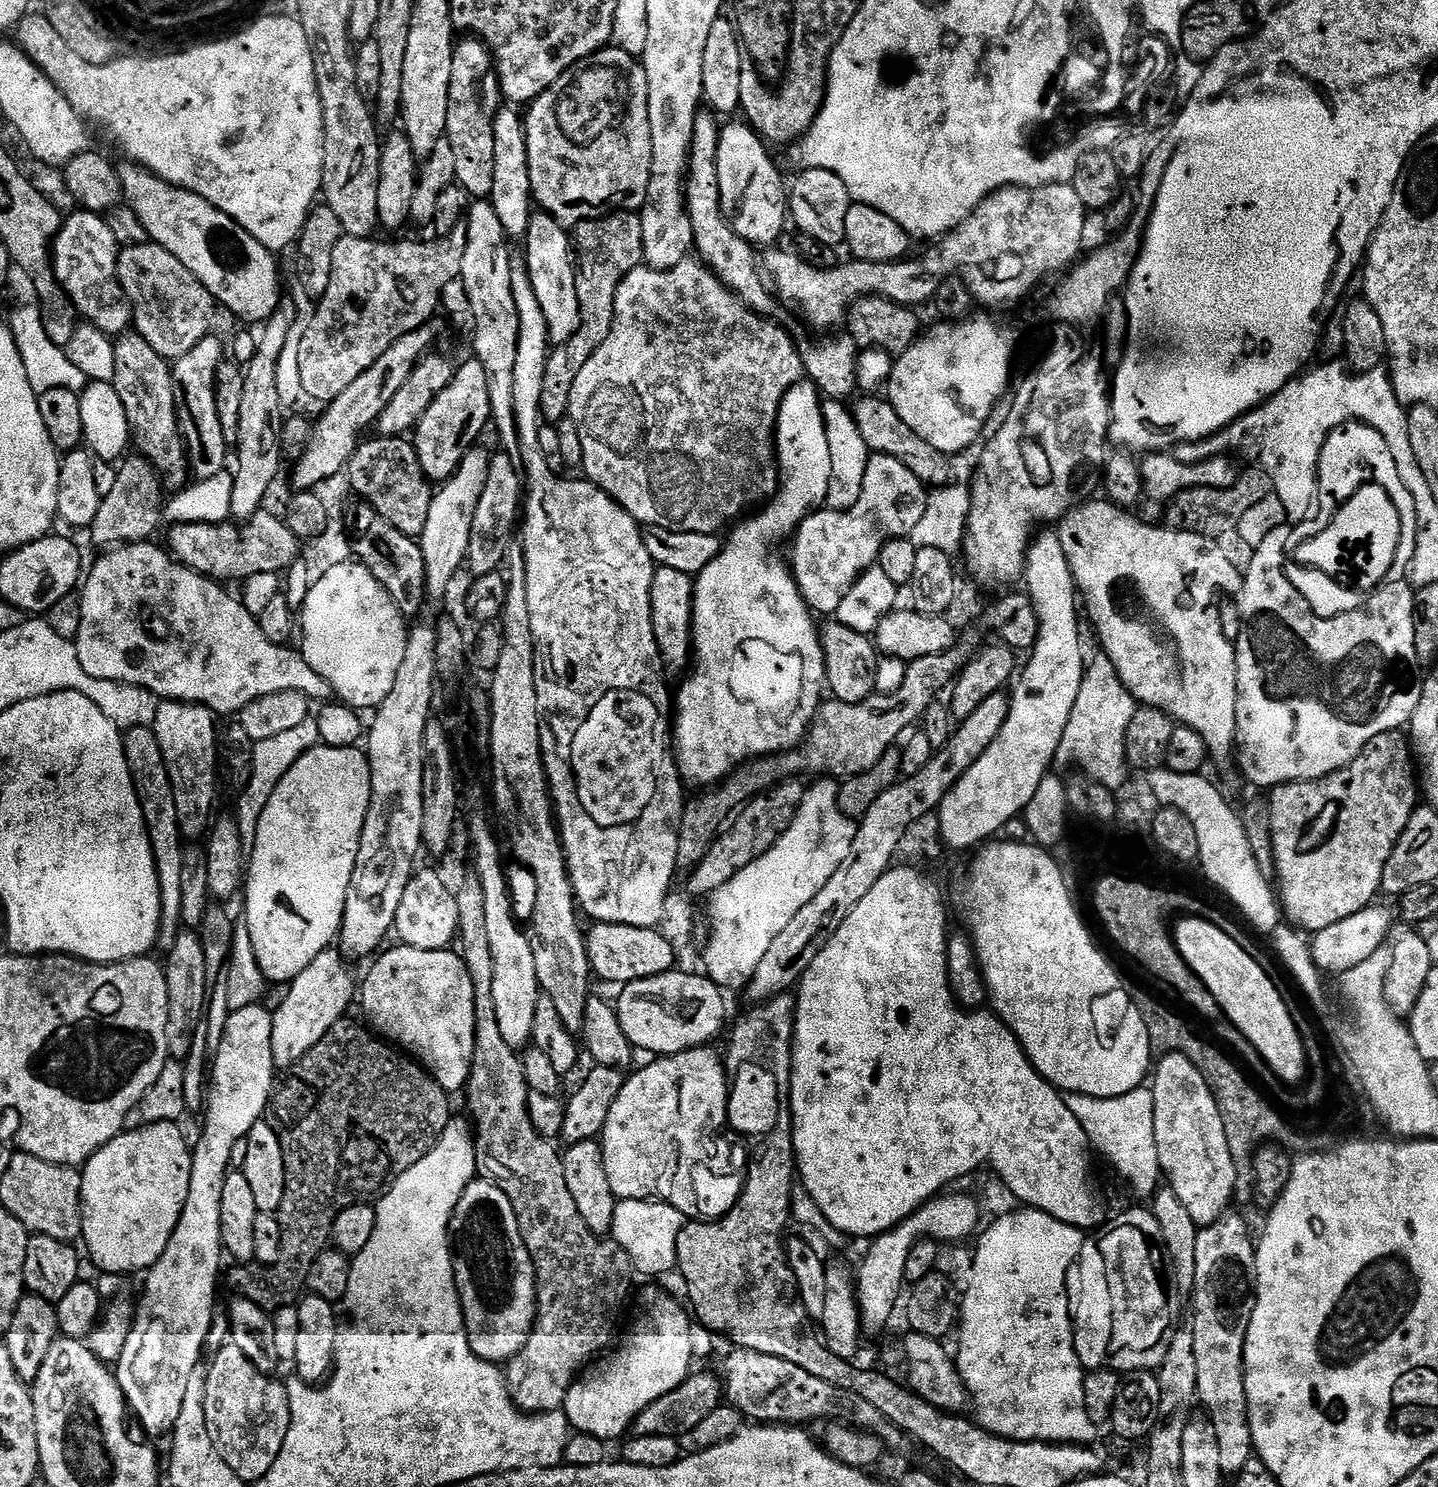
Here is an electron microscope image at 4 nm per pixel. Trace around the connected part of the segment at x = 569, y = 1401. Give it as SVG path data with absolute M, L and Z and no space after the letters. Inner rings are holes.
M648 1288L641 1294L640 1313L637 1314L628 1337L621 1342L620 1352L609 1351L587 1370L581 1371L566 1394L562 1411L568 1415L568 1423L575 1431L577 1428L578 1431L585 1432L596 1440L618 1439L619 1441L631 1429L638 1414L642 1414L642 1410L646 1410L650 1402L658 1402L662 1394L670 1394L670 1390L678 1390L678 1386L682 1386L682 1382L694 1368L692 1365L694 1363L692 1354L694 1320L689 1309L685 1305L684 1308L670 1293L663 1292L660 1288Z

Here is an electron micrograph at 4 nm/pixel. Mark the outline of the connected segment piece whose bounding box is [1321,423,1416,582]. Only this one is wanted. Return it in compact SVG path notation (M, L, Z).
M1353 423L1351 425L1352 436L1348 430L1337 430L1328 435L1326 443L1322 446L1324 457L1324 476L1336 476L1336 464L1352 464L1352 480L1348 480L1346 486L1350 494L1362 490L1363 487L1384 490L1388 492L1391 503L1397 510L1396 521L1400 524L1400 539L1398 539L1396 552L1393 555L1394 571L1391 573L1390 580L1402 582L1410 572L1410 565L1414 558L1414 546L1416 545L1416 520L1414 510L1414 498L1402 480L1398 476L1398 466L1394 462L1394 454L1390 454L1390 446L1386 446L1386 438L1378 434L1378 430L1368 428L1364 424Z

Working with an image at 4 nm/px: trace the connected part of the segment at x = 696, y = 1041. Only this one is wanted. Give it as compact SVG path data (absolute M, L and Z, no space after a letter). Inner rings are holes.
M673 970L645 980L635 980L633 984L623 985L619 989L620 1001L614 1007L618 1022L622 1022L622 1034L631 1042L633 1049L653 1052L653 1057L673 1056L691 1048L703 1048L720 1032L724 1024L725 993L707 975L691 976L688 972Z

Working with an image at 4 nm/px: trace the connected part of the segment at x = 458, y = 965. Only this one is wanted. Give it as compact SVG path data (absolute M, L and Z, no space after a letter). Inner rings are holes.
M395 947L388 953L385 951L377 955L371 961L372 969L364 980L364 989L361 992L359 989L358 1000L359 1003L360 1000L364 1003L364 1012L369 1020L367 1023L385 1041L399 1046L411 1059L419 1062L436 1079L438 1086L442 1086L442 1090L449 1094L463 1093L468 1087L476 1037L474 982L470 978L468 967L464 964L463 955L459 951L452 952L453 950Z

